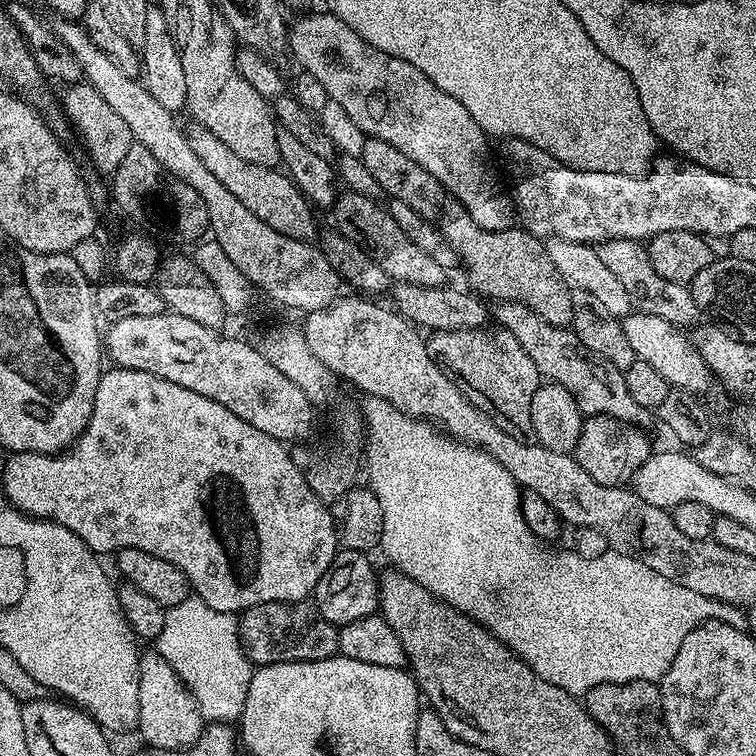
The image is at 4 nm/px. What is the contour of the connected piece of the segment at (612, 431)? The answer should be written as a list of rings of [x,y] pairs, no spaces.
[[[590,416],[585,419],[582,434],[578,438],[578,446],[574,453],[578,466],[594,478],[594,482],[602,482],[602,486],[624,486],[635,477],[636,471],[652,456],[654,445],[648,441],[643,427],[627,424],[618,418],[609,416]]]

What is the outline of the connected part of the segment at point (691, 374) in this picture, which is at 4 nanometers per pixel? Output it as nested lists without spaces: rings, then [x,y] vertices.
[[[633,310],[623,317],[622,323],[626,330],[626,339],[638,360],[650,362],[662,378],[672,388],[682,388],[687,392],[704,394],[711,384],[714,384],[712,371],[706,366],[702,354],[698,354],[695,344],[692,343],[689,333],[666,322],[666,318],[657,318],[654,314],[646,314],[639,310]]]

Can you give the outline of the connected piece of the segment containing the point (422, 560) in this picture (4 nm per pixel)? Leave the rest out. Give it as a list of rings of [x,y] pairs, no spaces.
[[[369,396],[363,402],[365,404],[362,404],[362,415],[368,441],[364,444],[362,464],[366,469],[366,476],[368,472],[367,487],[372,489],[374,498],[378,498],[378,506],[382,506],[382,538],[379,547],[384,548],[385,554],[388,555],[387,563],[402,574],[414,578],[418,586],[426,586],[426,590],[430,590],[442,602],[454,606],[462,614],[476,620],[487,632],[493,632],[513,654],[522,657],[539,676],[546,678],[546,682],[573,694],[586,693],[594,686],[621,684],[631,680],[659,682],[666,674],[666,670],[670,670],[670,662],[674,662],[674,654],[678,654],[690,630],[708,623],[709,620],[731,621],[732,615],[738,612],[737,605],[715,600],[706,594],[698,594],[695,590],[686,590],[686,586],[678,586],[678,582],[662,578],[662,574],[650,570],[650,566],[621,552],[604,550],[601,556],[579,556],[576,552],[547,552],[544,549],[547,547],[542,546],[541,541],[537,540],[535,534],[526,526],[526,518],[522,518],[520,509],[522,489],[510,474],[510,470],[502,466],[502,462],[486,454],[481,448],[453,440],[451,436],[441,432],[435,424],[408,416],[382,398]]]

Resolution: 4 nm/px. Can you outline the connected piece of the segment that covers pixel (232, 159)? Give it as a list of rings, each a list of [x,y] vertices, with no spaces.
[[[199,126],[193,129],[187,135],[190,146],[194,146],[194,154],[202,158],[206,170],[212,171],[218,177],[218,182],[222,182],[222,186],[226,186],[226,190],[230,190],[230,194],[234,194],[234,198],[238,198],[238,202],[242,202],[242,206],[246,206],[246,210],[254,214],[254,218],[262,218],[262,222],[278,230],[278,234],[286,234],[295,240],[313,239],[312,235],[316,232],[313,205],[300,192],[292,177],[276,166],[267,168],[261,164],[246,162],[246,158],[238,158],[238,154],[234,154],[230,146],[225,146],[216,135],[210,134],[210,130]]]

